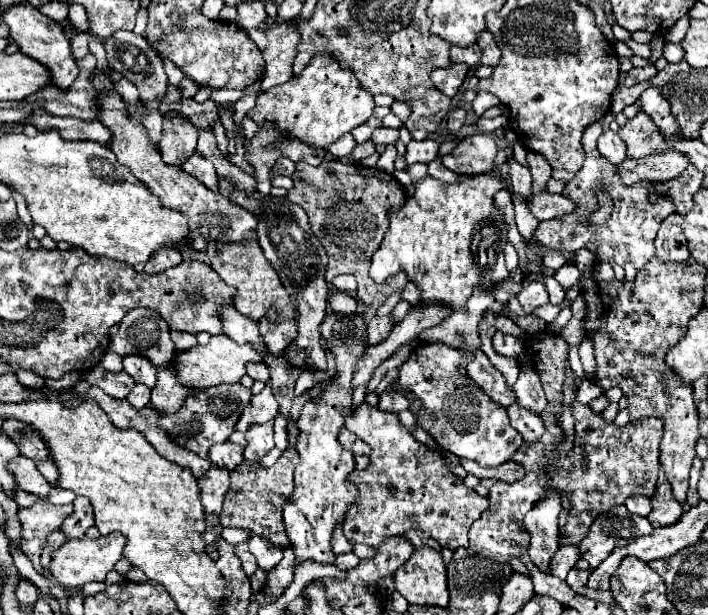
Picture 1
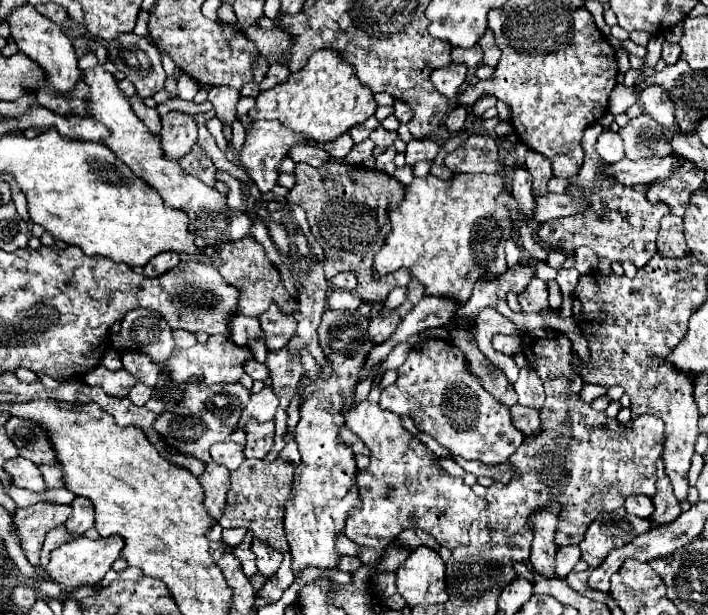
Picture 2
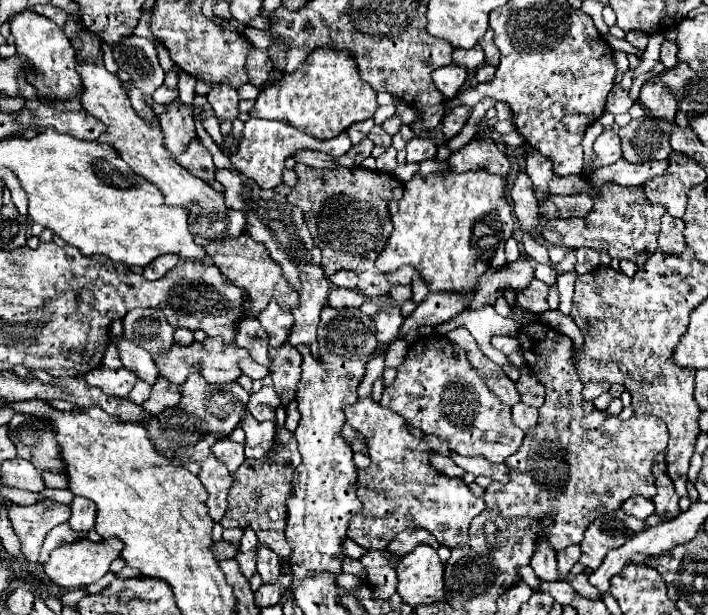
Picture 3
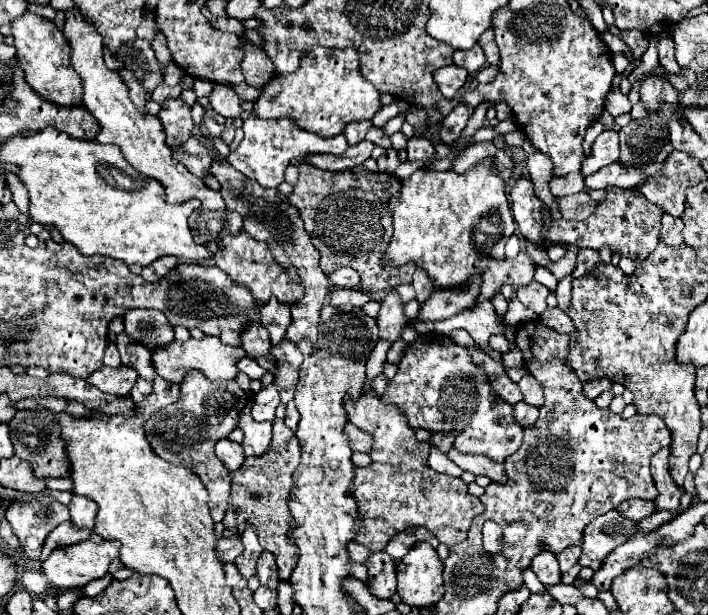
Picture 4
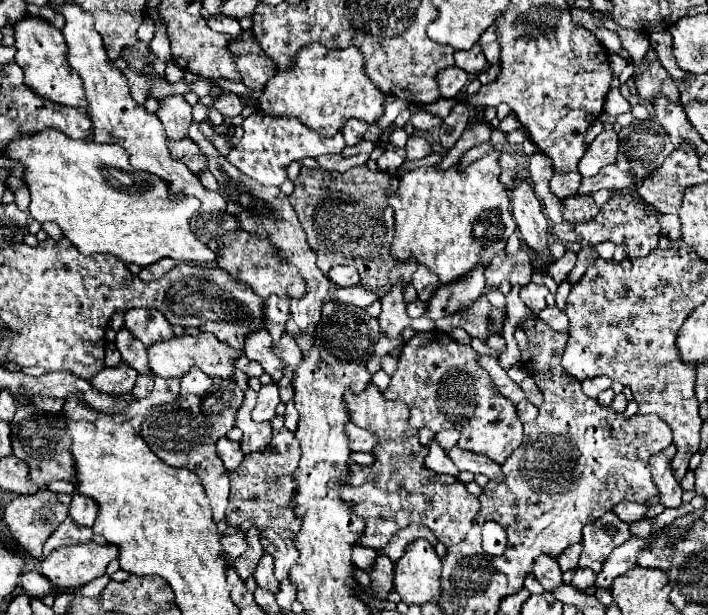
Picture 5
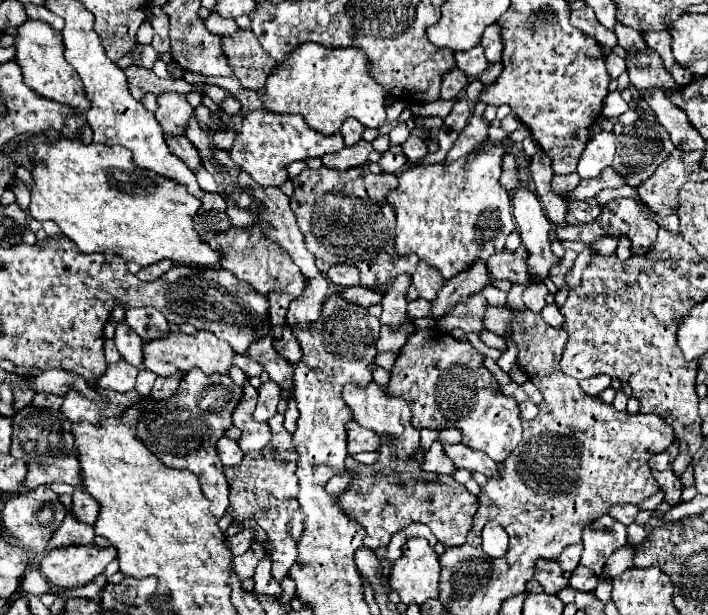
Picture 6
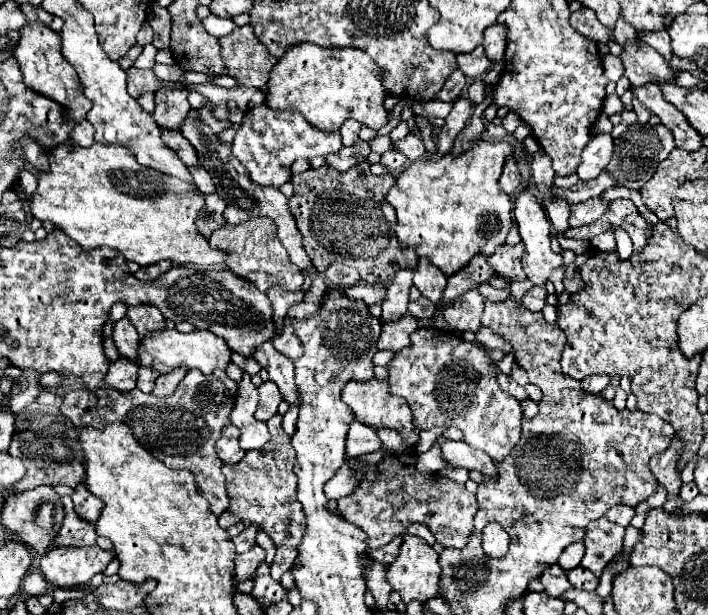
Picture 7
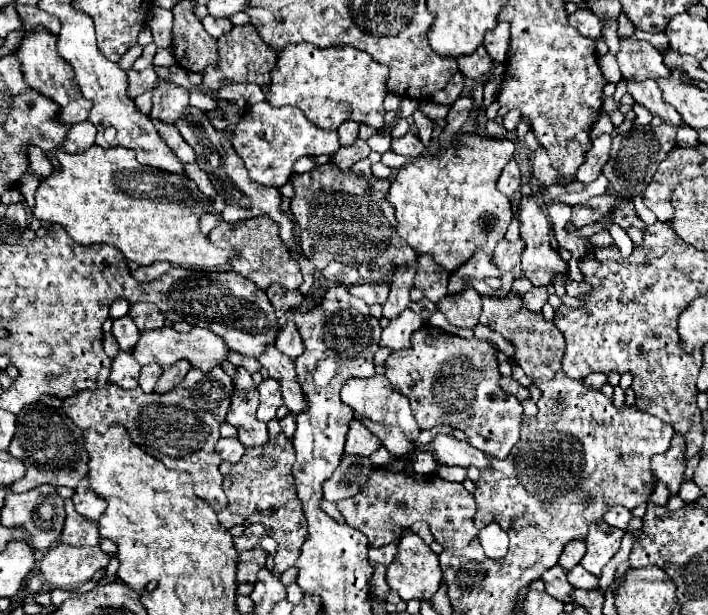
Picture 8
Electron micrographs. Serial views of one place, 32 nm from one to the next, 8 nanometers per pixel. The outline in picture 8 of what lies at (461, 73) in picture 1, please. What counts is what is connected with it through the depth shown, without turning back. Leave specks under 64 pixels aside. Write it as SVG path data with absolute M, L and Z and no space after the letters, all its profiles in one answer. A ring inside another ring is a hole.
M456 72L448 86L440 92L436 92L436 96L432 96L432 102L440 102L440 104L452 104L456 98L460 98L462 94L462 88L464 88L464 76L460 72Z

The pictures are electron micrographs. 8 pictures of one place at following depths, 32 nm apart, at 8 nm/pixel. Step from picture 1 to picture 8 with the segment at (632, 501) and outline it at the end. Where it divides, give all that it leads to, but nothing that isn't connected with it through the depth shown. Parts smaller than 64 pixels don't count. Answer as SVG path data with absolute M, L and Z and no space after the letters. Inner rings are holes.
M614 506L614 508L610 508L610 510L604 514L604 520L606 520L608 524L612 524L612 526L618 526L618 528L626 530L626 528L628 528L628 522L632 520L632 510L628 510L628 508L624 508L624 506Z

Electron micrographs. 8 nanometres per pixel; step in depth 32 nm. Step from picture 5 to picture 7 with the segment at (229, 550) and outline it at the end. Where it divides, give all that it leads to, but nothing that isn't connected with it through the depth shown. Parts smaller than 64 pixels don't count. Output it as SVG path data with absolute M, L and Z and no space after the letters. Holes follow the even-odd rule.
M248 526L238 536L232 538L232 544L234 544L234 548L236 548L238 554L246 552L256 542L256 532L258 532L258 526Z

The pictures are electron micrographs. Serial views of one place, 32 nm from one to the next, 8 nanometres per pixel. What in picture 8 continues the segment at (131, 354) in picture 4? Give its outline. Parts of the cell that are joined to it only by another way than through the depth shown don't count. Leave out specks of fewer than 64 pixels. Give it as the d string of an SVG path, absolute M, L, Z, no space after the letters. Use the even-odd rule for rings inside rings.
M122 316L118 320L114 320L112 324L112 334L118 340L118 346L122 352L132 354L136 348L136 342L140 338L140 332L136 330L136 326L132 324L132 320L128 320L128 316Z

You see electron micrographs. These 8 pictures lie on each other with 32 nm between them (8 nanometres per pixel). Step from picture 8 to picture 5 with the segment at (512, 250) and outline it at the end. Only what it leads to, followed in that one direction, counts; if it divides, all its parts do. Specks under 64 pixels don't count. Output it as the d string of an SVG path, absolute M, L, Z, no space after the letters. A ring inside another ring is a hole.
M518 250L514 256L496 256L492 264L486 268L486 286L482 296L492 290L498 290L502 282L510 282L512 286L526 286L532 280L532 258L526 250Z

